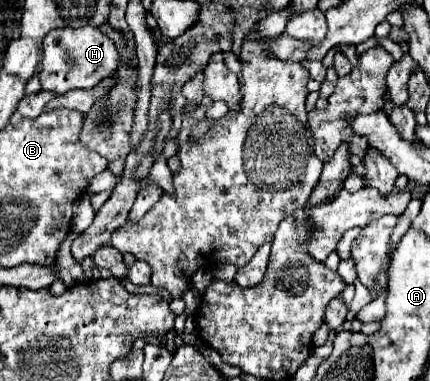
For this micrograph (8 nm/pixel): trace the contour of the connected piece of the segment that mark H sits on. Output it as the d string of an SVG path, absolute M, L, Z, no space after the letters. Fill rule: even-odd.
M96 26L82 28L56 28L44 36L44 68L40 74L42 90L54 94L66 94L74 88L94 88L100 80L112 76L120 64L120 54L116 44L100 32ZM66 58L72 58L74 64L68 66Z

